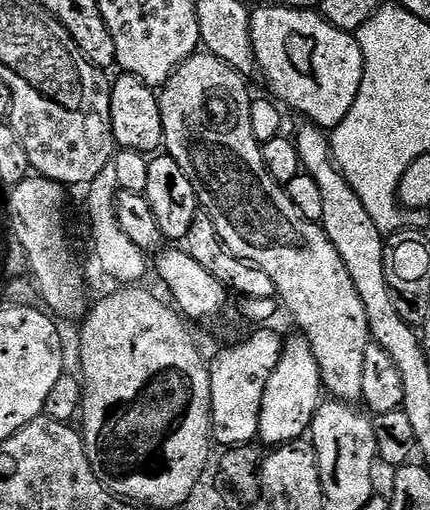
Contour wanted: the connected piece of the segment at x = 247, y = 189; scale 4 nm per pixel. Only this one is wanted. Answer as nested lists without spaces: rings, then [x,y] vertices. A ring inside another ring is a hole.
[[[197,52],[182,62],[159,94],[165,153],[177,160],[185,176],[189,176],[201,209],[209,212],[227,249],[242,262],[261,268],[261,272],[273,280],[282,309],[284,306],[291,313],[292,320],[299,325],[296,326],[298,333],[309,340],[313,356],[317,356],[324,391],[336,402],[362,403],[365,348],[369,348],[373,340],[365,304],[361,304],[361,296],[357,296],[353,276],[349,276],[341,252],[333,248],[322,225],[305,221],[293,200],[289,200],[286,189],[269,176],[263,147],[257,136],[253,136],[253,124],[249,124],[253,94],[247,91],[247,82],[232,66],[206,52]]]

